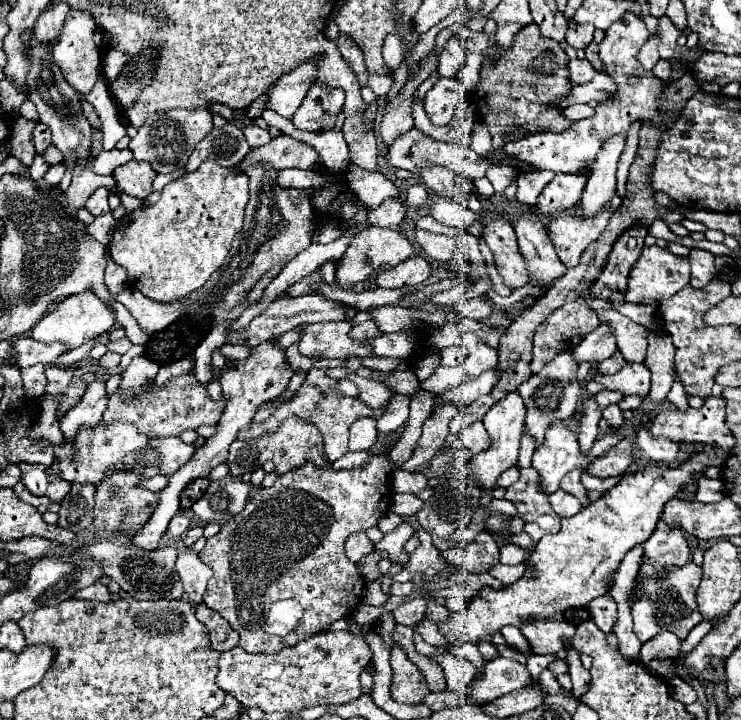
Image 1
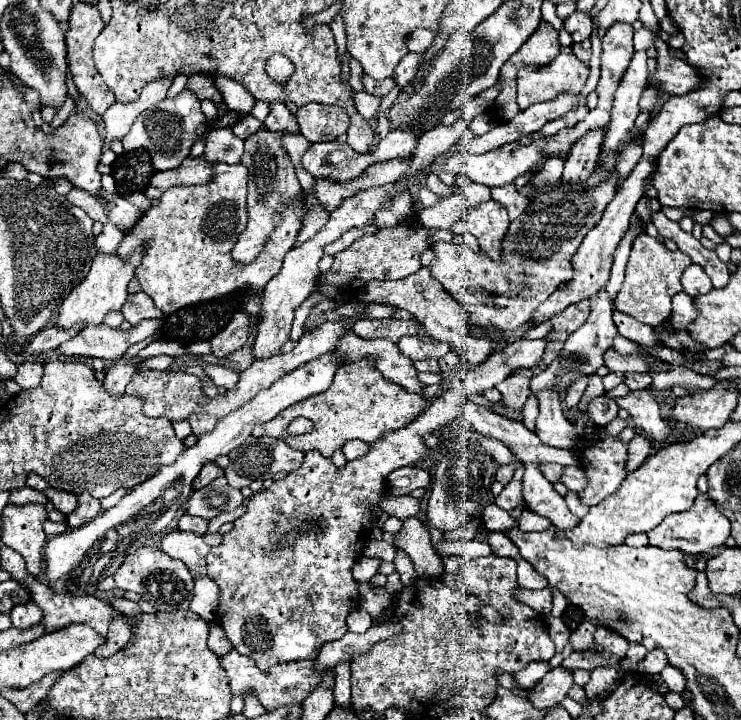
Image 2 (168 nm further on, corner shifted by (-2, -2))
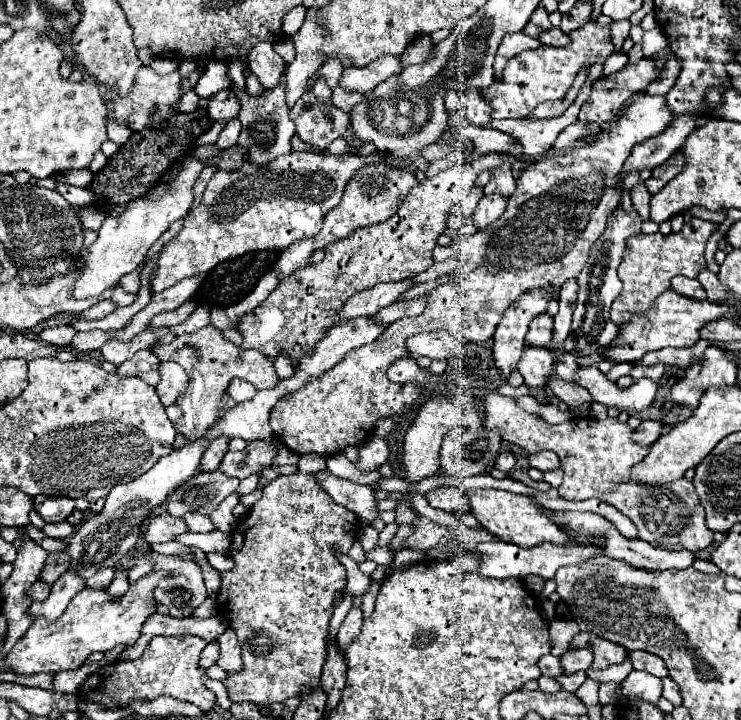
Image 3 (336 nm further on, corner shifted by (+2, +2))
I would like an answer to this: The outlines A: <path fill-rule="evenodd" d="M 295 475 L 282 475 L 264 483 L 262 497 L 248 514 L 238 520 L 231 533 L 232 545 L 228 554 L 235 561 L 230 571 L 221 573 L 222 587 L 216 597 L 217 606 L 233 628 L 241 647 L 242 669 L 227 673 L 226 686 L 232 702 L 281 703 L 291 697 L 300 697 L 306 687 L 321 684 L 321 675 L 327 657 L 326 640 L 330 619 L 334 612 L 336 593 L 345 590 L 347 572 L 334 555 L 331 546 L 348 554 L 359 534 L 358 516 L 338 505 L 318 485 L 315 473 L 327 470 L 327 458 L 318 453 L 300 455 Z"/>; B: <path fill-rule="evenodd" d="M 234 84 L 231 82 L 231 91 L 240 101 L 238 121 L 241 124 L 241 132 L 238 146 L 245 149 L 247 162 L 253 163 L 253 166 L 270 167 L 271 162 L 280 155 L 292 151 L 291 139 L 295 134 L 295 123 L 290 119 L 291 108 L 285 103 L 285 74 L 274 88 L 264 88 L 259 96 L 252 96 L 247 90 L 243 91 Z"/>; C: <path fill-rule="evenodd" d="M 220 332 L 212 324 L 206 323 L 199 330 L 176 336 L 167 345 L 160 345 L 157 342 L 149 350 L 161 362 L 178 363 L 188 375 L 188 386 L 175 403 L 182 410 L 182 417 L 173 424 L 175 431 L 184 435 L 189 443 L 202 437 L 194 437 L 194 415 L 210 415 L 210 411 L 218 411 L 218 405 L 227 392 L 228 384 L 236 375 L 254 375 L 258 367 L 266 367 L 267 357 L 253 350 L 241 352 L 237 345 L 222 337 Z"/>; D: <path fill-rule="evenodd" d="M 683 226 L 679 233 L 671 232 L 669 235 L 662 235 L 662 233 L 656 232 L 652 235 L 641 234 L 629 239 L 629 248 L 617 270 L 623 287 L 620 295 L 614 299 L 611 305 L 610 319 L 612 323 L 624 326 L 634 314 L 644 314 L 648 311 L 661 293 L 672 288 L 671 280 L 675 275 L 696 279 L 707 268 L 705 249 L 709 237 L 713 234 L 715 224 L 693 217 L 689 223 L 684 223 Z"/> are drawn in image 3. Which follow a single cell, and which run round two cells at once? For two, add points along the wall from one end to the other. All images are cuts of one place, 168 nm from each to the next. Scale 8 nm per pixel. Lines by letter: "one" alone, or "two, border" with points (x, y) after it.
A: one
B: one
C: one
D: one

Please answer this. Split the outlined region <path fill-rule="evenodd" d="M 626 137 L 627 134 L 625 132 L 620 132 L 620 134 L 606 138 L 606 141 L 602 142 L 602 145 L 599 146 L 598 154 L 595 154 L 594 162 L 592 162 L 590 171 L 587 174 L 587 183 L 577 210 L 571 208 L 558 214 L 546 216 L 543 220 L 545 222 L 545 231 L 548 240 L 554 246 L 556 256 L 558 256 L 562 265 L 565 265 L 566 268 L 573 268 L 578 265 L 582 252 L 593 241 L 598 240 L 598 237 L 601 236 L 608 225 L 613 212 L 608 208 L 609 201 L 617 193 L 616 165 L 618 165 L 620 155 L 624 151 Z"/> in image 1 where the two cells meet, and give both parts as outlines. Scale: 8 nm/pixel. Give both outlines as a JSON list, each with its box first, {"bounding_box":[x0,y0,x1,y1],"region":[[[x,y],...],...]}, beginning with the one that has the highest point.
[{"bounding_box":[577,132,627,217],"region":[[[620,132],[599,146],[594,162],[587,174],[587,183],[577,211],[583,217],[592,217],[607,208],[616,192],[616,172],[620,155],[624,151],[627,134]]]},{"bounding_box":[545,208,612,268],"region":[[[609,208],[592,217],[583,217],[576,209],[546,216],[545,231],[554,246],[556,256],[566,268],[576,267],[582,252],[598,240],[612,216]]]}]

